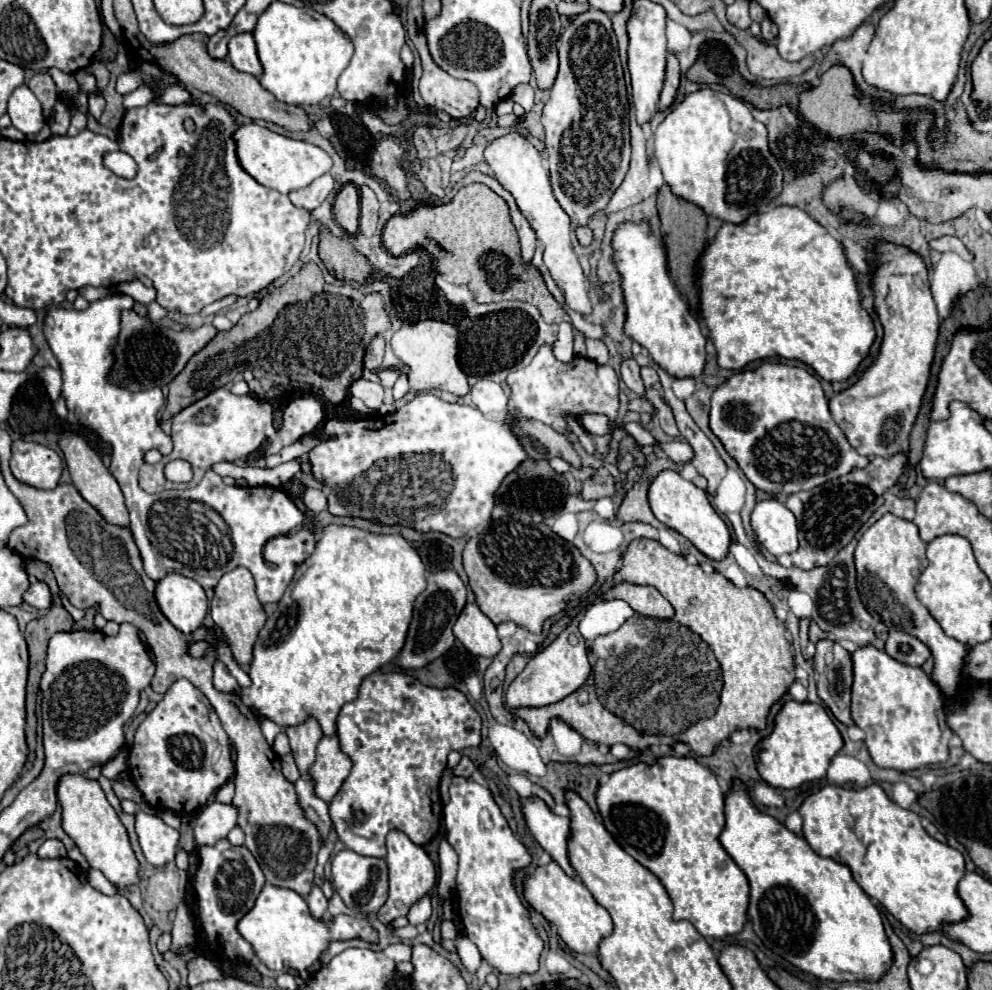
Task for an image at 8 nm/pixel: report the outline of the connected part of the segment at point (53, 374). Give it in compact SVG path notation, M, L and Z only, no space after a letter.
M46 367L46 369L40 371L40 379L44 381L50 399L56 401L60 397L60 391L62 391L62 373L60 373L60 369Z

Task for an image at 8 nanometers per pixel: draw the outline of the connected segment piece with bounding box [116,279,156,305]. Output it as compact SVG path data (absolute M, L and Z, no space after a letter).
M134 279L134 281L128 281L128 283L120 283L116 287L118 293L126 293L126 295L132 295L136 301L148 305L156 299L156 289L154 287L146 287L142 281Z

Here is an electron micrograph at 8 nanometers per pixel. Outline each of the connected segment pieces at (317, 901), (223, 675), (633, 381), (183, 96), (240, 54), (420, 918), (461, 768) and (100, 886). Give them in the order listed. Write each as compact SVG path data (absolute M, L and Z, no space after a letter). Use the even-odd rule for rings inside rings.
M314 885L314 889L310 891L306 903L308 903L310 915L312 915L314 919L324 919L324 913L326 913L326 909L328 909L328 899L324 897L324 893L322 893L320 887Z
M214 663L214 687L222 693L234 693L234 695L240 693L236 679L228 673L224 663Z
M626 357L626 359L620 361L620 375L622 375L624 383L628 385L628 389L632 389L634 393L644 395L646 387L642 385L642 379L640 379L640 367L638 367L638 363L634 361L634 357Z
M166 87L164 89L164 95L158 97L156 101L162 101L162 103L170 103L170 105L182 105L190 99L190 93L182 87Z
M236 33L228 43L228 59L230 63L244 73L260 75L262 67L256 55L256 45L252 39L252 33Z
M426 895L424 899L420 899L420 903L416 903L412 907L412 911L408 913L408 921L414 923L426 923L432 915L432 905L430 905L430 895Z
M462 757L460 759L460 763L456 765L456 769L454 769L454 775L460 775L460 777L470 777L474 773L474 763L470 761L470 757Z
M90 869L90 871L88 871L88 881L90 881L90 885L92 885L94 889L98 889L98 891L104 893L104 895L116 895L116 893L118 893L116 887L114 887L100 871L96 871L96 869Z

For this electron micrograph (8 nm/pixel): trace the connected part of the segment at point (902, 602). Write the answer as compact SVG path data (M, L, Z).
M886 513L860 537L856 545L856 551L854 551L856 587L866 611L876 621L882 621L888 629L914 635L930 647L934 657L932 679L944 691L946 697L954 697L958 695L958 689L962 683L960 663L962 663L962 657L966 655L966 647L960 641L948 637L938 625L938 621L930 615L930 611L914 595L916 581L928 565L924 551L926 551L926 543L920 539L918 527L908 519Z

